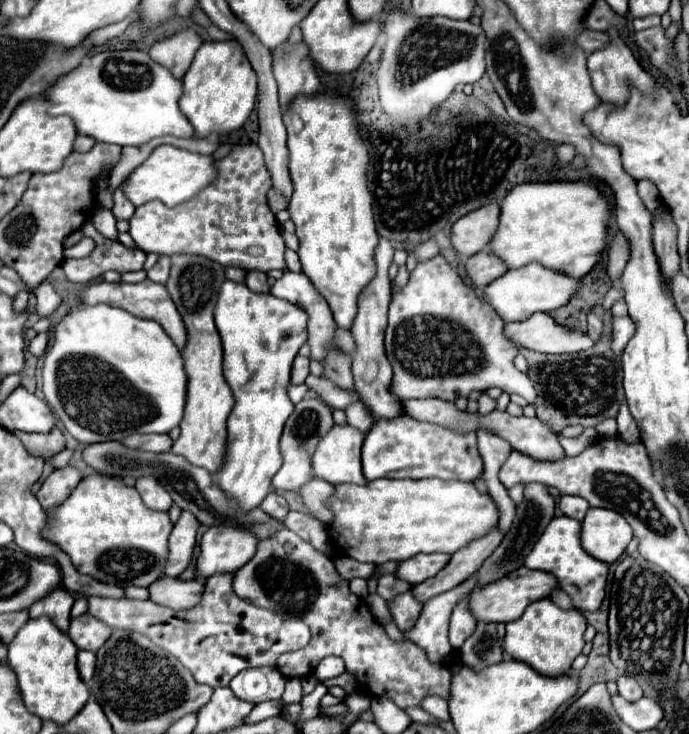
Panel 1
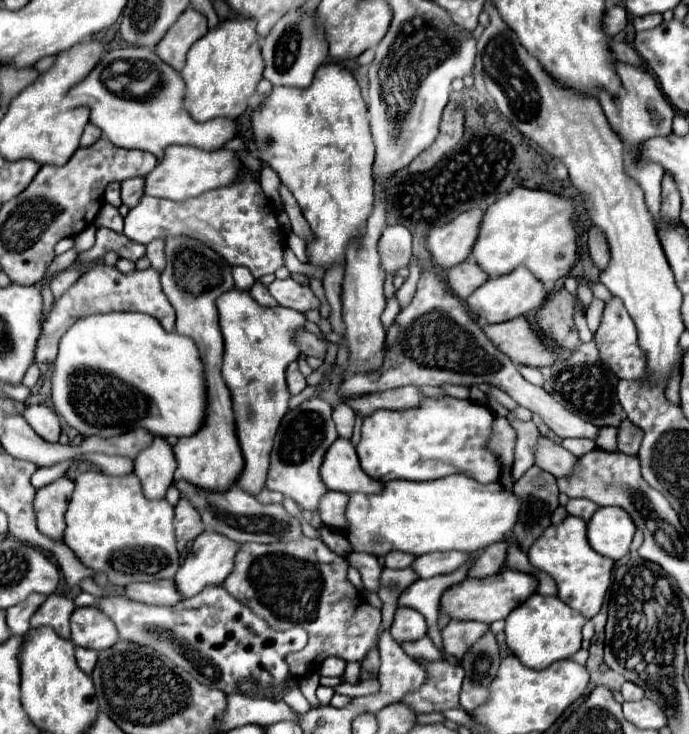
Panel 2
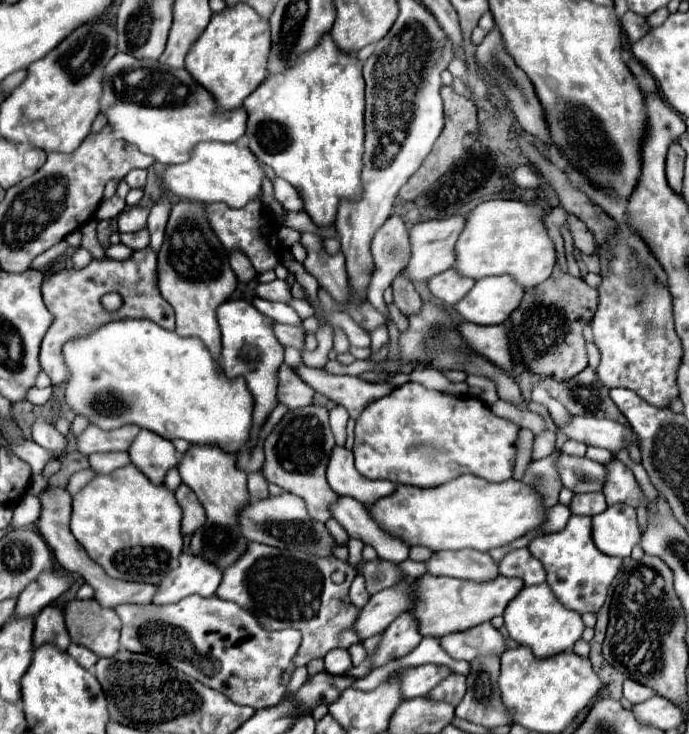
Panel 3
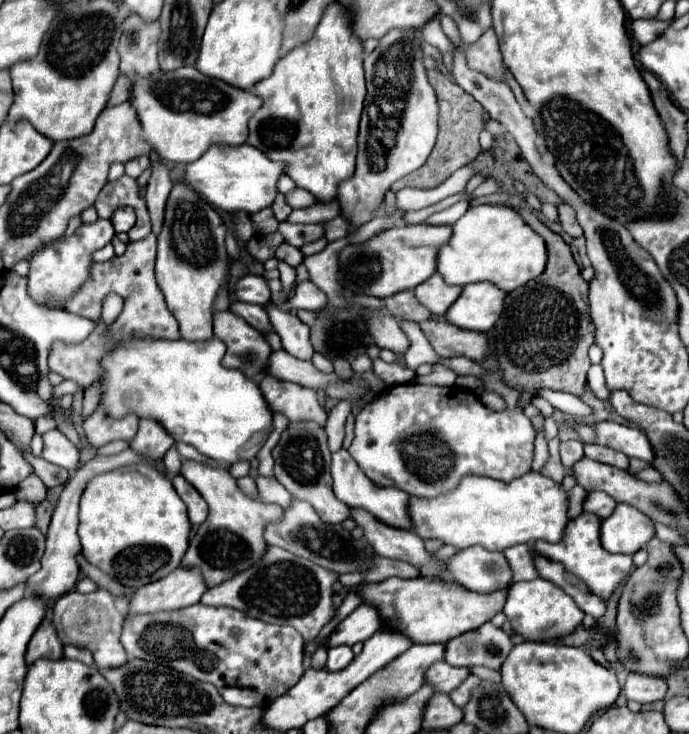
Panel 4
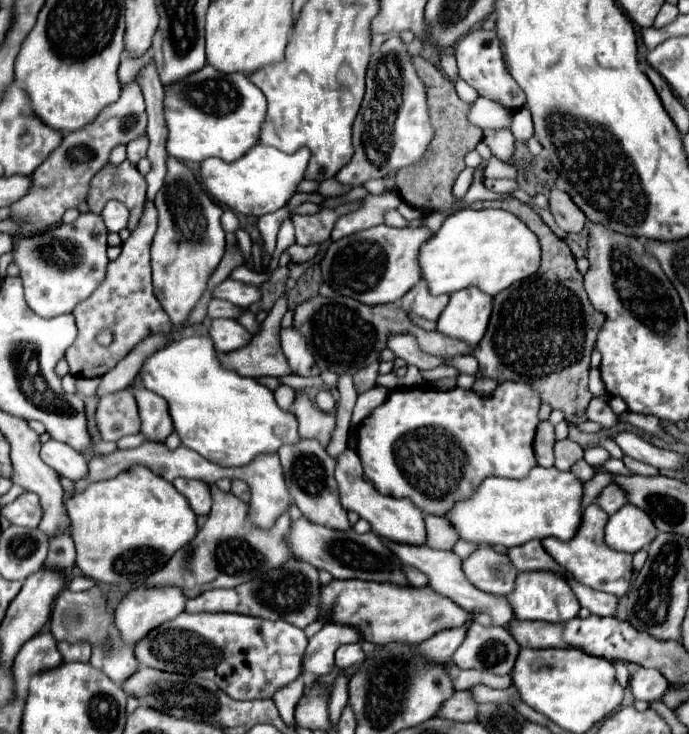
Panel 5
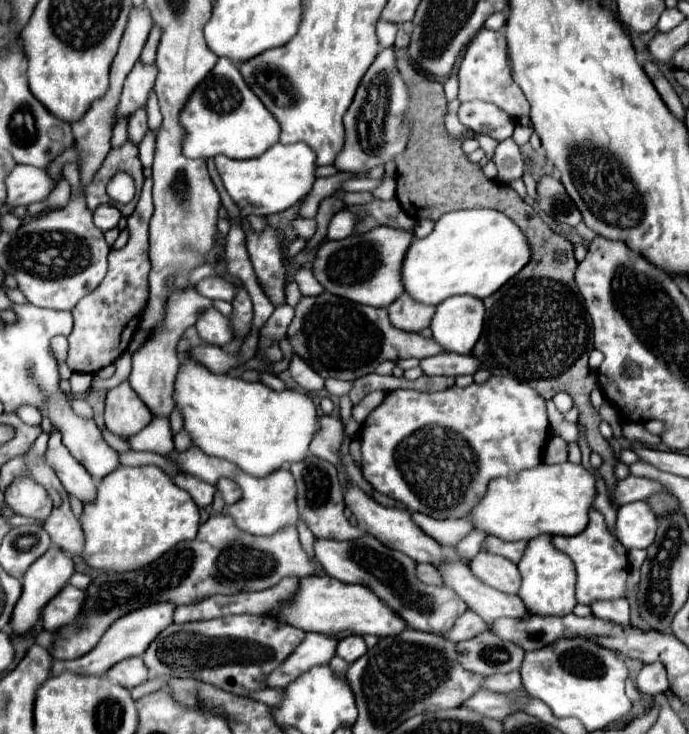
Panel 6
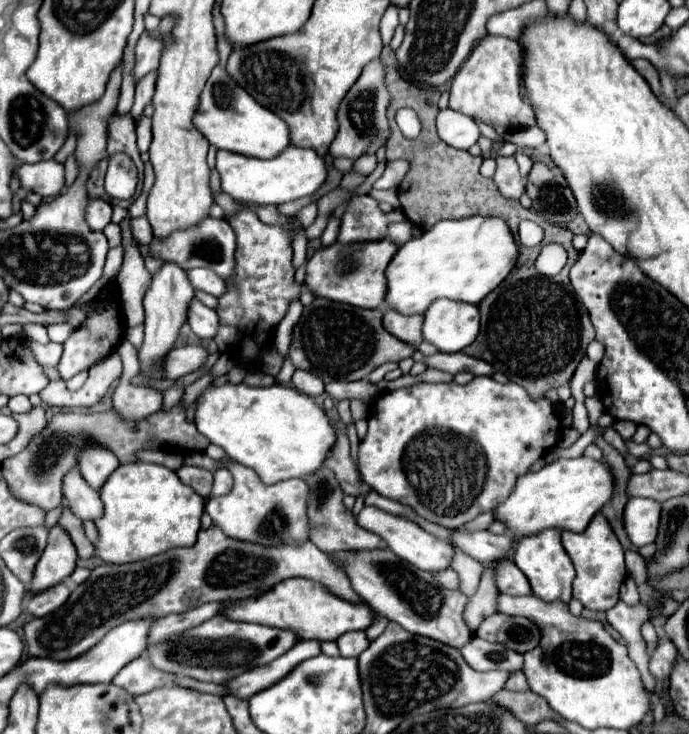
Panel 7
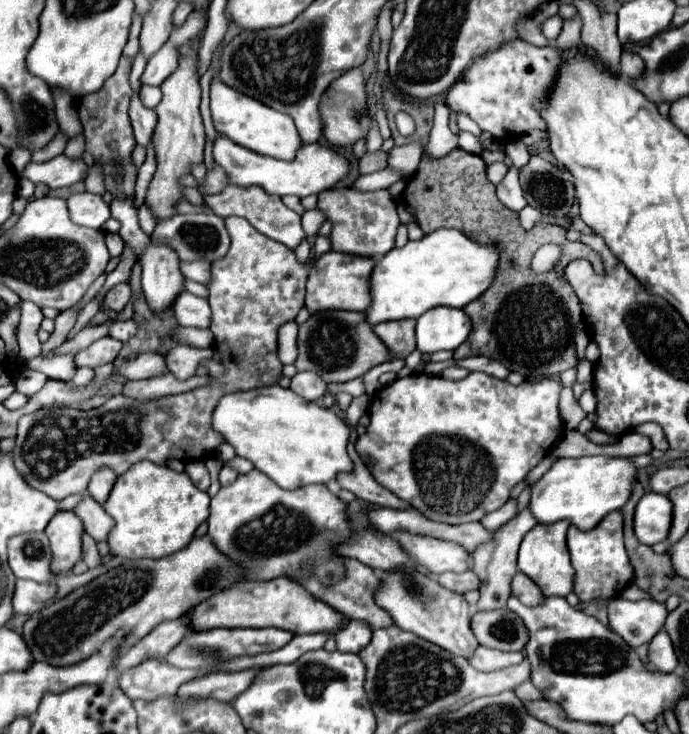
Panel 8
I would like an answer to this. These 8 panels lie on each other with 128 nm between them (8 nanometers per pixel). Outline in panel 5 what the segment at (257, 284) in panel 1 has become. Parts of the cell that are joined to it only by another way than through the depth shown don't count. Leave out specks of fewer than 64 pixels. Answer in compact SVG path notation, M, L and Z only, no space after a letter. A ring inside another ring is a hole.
M294 326L280 328L280 342L282 342L282 350L296 374L300 374L300 376L318 376L320 374L310 350L308 350L306 338L298 328L294 328Z

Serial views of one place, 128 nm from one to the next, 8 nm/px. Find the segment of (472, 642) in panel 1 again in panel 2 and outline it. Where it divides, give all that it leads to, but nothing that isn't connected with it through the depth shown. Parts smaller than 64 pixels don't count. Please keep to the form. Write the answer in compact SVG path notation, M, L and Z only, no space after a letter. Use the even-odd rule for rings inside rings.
M488 630L472 644L460 664L466 670L460 692L460 706L462 710L472 712L476 706L484 704L484 698L488 698L488 686L500 666L500 648L496 644L496 636Z

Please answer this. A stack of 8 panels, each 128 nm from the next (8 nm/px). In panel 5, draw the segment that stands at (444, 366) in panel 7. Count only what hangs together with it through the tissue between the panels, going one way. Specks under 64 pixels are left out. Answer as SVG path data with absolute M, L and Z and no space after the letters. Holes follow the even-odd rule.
M390 334L388 336L388 348L398 358L404 358L408 364L418 366L420 370L432 370L432 368L444 364L444 358L436 358L436 356L422 352L412 334Z

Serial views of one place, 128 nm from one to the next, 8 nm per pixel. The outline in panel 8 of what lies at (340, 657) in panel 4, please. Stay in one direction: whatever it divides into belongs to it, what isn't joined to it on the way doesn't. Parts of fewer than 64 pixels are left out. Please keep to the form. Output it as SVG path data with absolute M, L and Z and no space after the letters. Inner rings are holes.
M350 620L344 630L334 634L338 650L352 652L352 654L358 654L364 646L368 646L370 636L372 632L368 630L368 626L364 626L364 622L354 622L354 620Z

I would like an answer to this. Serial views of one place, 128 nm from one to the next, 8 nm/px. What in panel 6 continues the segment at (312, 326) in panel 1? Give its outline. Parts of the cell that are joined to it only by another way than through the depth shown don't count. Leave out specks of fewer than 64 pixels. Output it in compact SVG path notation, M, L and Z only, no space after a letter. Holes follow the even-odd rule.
M204 278L202 282L196 284L196 290L206 296L206 298L212 298L212 300L226 300L226 302L232 302L234 296L236 296L236 286L222 280L222 278Z

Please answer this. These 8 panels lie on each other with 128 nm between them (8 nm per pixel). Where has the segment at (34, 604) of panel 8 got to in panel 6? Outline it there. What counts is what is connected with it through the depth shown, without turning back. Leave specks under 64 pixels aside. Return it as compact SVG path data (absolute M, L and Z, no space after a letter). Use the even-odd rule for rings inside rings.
M72 584L64 586L42 610L42 620L44 620L44 630L56 632L58 628L74 622L86 602L86 592L74 588Z

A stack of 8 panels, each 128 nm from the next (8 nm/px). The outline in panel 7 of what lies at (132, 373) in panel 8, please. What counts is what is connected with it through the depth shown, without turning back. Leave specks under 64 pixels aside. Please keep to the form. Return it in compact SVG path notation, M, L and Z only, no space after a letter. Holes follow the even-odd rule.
M200 344L174 348L164 362L164 378L180 378L188 372L194 372L204 366L206 358L208 358L208 350Z

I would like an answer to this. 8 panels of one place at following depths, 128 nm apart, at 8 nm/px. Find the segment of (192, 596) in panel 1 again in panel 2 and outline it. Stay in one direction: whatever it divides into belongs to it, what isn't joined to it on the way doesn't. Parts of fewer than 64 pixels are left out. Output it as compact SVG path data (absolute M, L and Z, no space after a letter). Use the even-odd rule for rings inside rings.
M164 578L144 584L128 584L124 596L144 604L158 604L158 606L174 606L180 600L184 600L184 596L176 588L174 578Z

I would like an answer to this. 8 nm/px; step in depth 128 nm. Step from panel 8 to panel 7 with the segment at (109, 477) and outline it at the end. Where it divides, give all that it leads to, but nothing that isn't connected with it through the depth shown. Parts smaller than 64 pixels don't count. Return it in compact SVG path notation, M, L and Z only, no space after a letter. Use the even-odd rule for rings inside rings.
M88 444L80 450L78 456L78 468L84 480L94 488L100 490L100 486L108 480L108 476L120 466L116 454L100 444Z

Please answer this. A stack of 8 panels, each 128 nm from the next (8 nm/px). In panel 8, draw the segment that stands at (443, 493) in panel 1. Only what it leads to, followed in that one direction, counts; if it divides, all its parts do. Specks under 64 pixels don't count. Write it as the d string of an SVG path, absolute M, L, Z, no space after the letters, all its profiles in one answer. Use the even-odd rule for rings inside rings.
M586 456L586 458L558 458L552 468L530 486L530 512L540 524L552 524L558 520L568 520L580 530L594 528L608 512L620 510L624 506L628 492L632 490L632 478L636 478L636 466L628 458L608 458L608 456Z

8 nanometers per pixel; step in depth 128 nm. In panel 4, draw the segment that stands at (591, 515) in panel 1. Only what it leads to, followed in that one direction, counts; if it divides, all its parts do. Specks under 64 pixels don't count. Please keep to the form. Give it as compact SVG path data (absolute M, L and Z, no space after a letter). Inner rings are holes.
M616 504L612 516L600 524L600 542L612 554L634 554L654 536L654 524L630 504Z

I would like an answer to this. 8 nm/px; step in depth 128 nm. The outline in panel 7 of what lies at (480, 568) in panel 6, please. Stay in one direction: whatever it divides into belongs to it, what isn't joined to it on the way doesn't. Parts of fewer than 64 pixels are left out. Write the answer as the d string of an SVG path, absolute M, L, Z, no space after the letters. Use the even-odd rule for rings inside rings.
M512 560L496 562L492 566L492 570L494 570L494 584L502 594L510 594L510 596L528 596L528 594L532 594L530 586L528 586L528 580L524 578L520 568Z

